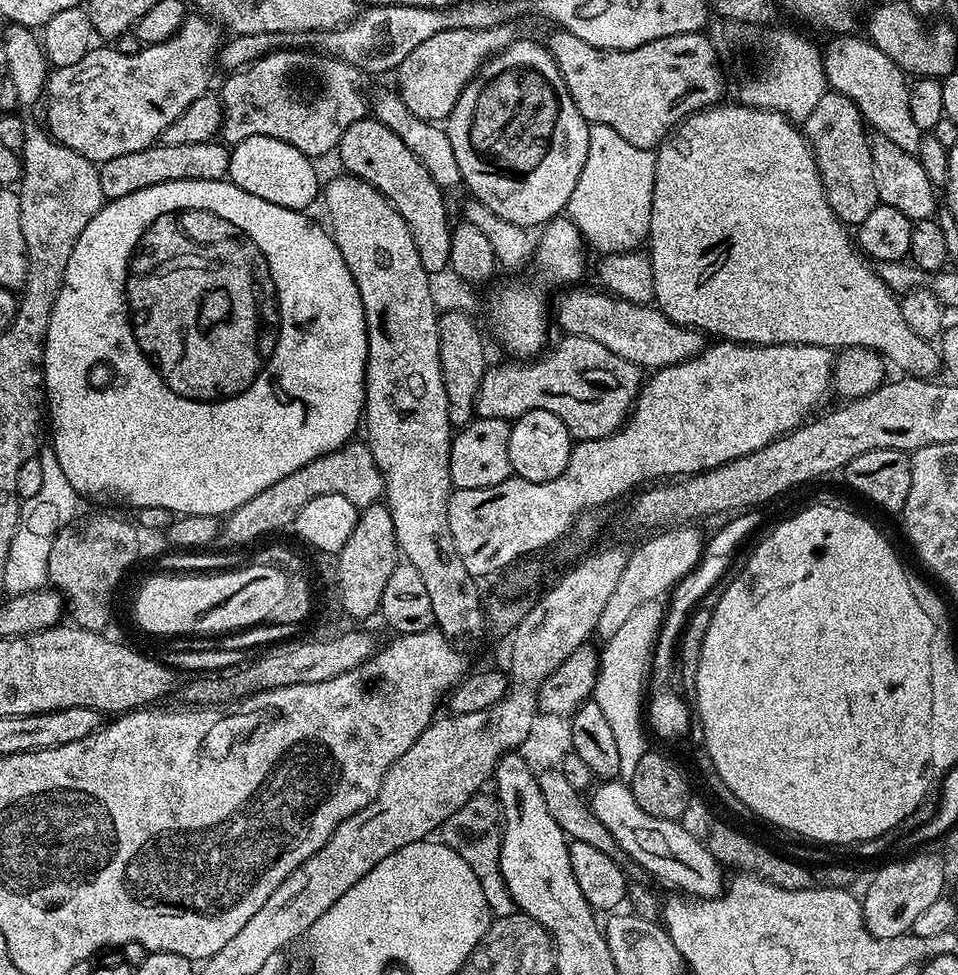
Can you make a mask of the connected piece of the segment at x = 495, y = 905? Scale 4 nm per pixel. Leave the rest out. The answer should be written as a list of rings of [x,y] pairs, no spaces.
[[[477,794],[450,816],[440,829],[441,841],[470,866],[482,886],[489,911],[495,916],[510,916],[516,910],[500,870],[503,813],[499,801],[491,795]]]

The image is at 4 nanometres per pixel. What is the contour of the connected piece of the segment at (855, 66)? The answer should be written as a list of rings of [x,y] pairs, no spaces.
[[[835,35],[826,46],[823,45],[822,68],[827,85],[854,101],[865,123],[877,135],[884,136],[894,146],[915,154],[924,134],[910,116],[910,84],[907,75],[870,40],[852,35]]]

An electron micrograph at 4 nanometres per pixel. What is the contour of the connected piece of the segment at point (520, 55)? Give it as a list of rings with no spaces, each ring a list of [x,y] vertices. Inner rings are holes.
[[[516,38],[512,44],[485,61],[480,71],[462,90],[461,96],[454,103],[452,113],[446,119],[450,147],[454,150],[455,161],[458,162],[458,169],[461,170],[463,187],[468,187],[472,191],[469,193],[475,199],[490,206],[490,210],[494,210],[498,218],[506,218],[506,222],[514,222],[514,226],[522,226],[529,230],[536,230],[547,225],[548,221],[556,219],[567,209],[570,194],[574,194],[574,186],[578,186],[578,174],[582,174],[582,166],[586,166],[589,127],[588,121],[582,118],[578,106],[574,106],[574,98],[570,98],[570,90],[562,78],[560,68],[556,64],[556,59],[552,57],[552,53],[543,43],[535,44],[532,40],[521,40],[521,38]]]

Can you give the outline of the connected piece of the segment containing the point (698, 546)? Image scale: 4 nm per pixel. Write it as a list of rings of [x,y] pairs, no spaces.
[[[689,524],[663,529],[629,553],[621,580],[610,594],[605,609],[599,614],[595,633],[601,639],[612,637],[618,627],[634,614],[634,610],[644,602],[665,597],[696,564],[704,553],[704,538],[698,534],[696,526]]]

